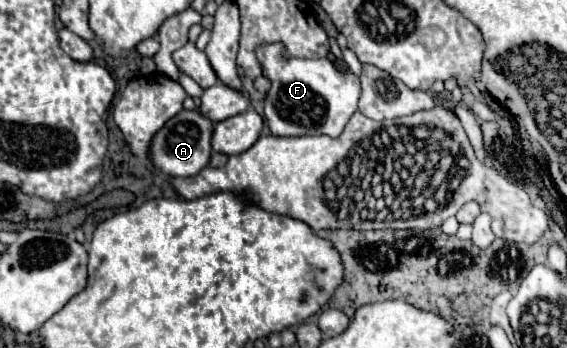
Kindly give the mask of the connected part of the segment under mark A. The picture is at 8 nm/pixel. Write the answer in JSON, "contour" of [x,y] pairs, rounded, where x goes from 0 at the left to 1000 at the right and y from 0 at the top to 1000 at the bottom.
{"contour":[[[321,313],[314,330],[296,342],[296,353],[268,394],[261,463],[272,486],[296,509],[339,509],[349,503],[370,463],[370,399],[374,399],[374,348],[367,348],[349,319]]]}

